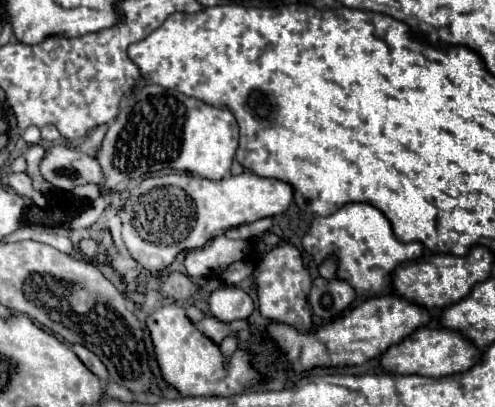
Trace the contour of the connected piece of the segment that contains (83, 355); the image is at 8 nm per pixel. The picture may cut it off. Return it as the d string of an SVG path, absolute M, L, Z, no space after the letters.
M74 344L72 350L78 354L78 358L86 364L86 368L88 368L90 372L94 372L100 380L108 380L108 370L106 370L106 366L98 360L98 356L96 356L94 352L90 352L90 350L88 350L86 346L82 346L82 344Z

